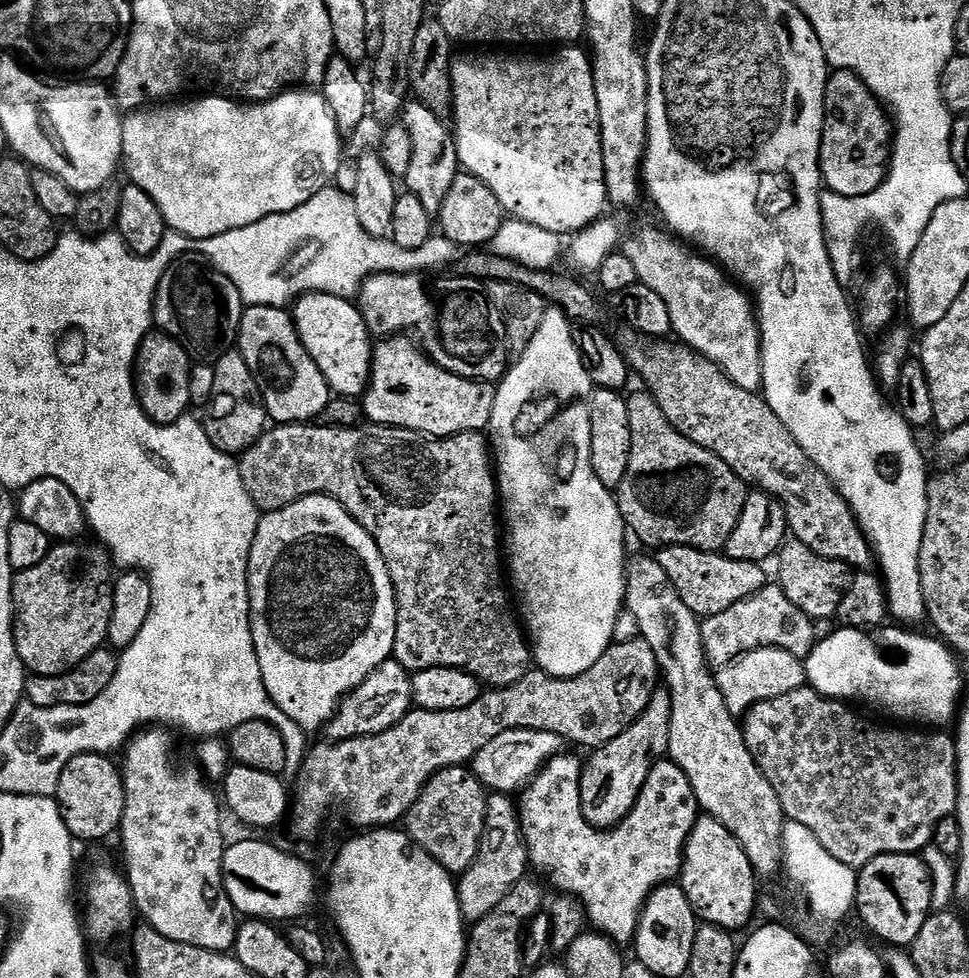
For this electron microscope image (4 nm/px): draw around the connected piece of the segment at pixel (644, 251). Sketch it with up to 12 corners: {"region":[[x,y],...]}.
{"region":[[657,228],[626,244],[672,331],[734,386],[762,388],[749,293]]}

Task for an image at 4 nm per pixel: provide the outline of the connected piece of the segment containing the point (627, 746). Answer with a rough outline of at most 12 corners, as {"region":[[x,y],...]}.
{"region":[[658,686],[618,738],[589,755],[580,805],[593,828],[630,810],[668,756],[672,696]]}

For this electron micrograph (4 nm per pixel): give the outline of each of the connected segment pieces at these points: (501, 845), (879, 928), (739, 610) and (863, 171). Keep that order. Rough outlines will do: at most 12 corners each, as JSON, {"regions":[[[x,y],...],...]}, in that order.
{"regions":[[[492,792],[478,854],[459,873],[465,921],[486,918],[529,871],[517,801]],[[924,856],[859,869],[855,915],[904,950],[933,911]],[[779,583],[701,623],[723,666],[759,648],[806,658],[817,625]],[[858,74],[824,95],[820,179],[832,196],[878,190],[894,124]]]}

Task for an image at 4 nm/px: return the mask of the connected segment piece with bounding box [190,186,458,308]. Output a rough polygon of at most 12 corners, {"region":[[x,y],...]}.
{"region":[[324,188],[294,210],[193,253],[245,305],[310,292],[352,298],[369,276],[455,261],[434,234],[418,250],[366,234],[351,195]]}

